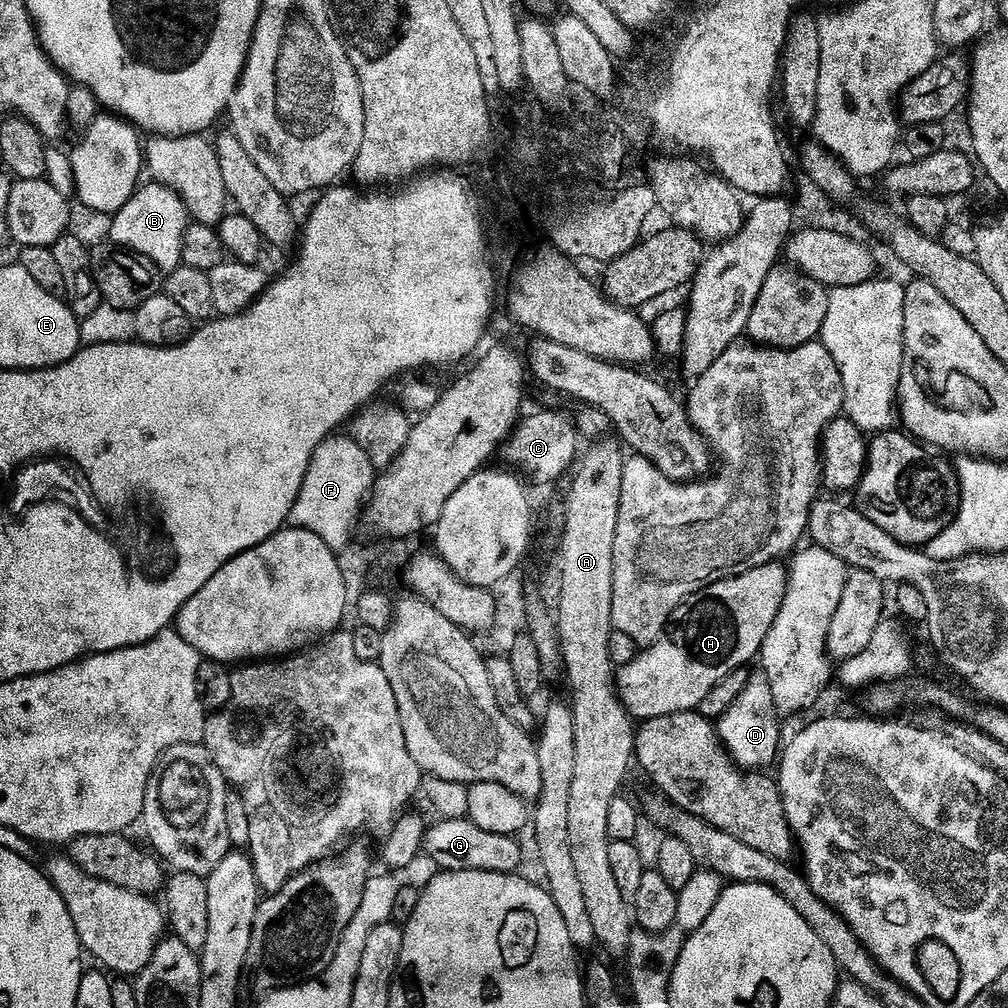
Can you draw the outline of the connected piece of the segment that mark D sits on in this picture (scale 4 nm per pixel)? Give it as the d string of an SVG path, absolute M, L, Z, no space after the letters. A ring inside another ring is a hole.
M762 670L756 673L744 684L744 689L736 696L736 701L724 712L724 717L718 720L720 741L727 748L729 756L741 769L768 770L777 763L782 752L780 740L780 723L782 717L776 711L774 694L770 694L770 682Z

